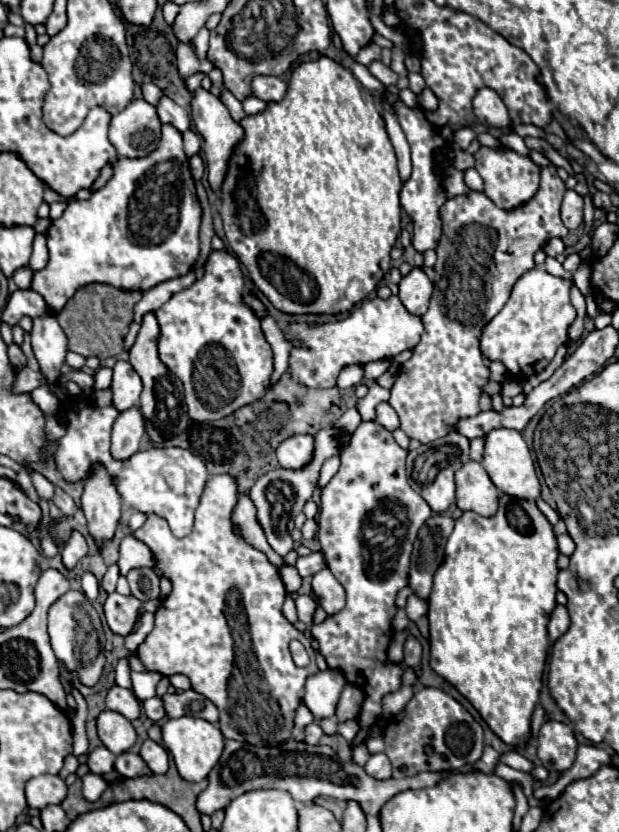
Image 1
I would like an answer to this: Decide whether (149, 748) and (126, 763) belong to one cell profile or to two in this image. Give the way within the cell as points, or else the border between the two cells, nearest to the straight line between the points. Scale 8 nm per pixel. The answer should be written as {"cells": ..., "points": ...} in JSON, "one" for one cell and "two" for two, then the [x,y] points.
{"cells":"two","points":[[140,754],[141,758],[143,758],[143,760],[147,763],[147,766],[151,769],[151,772],[153,772],[153,774]]}

